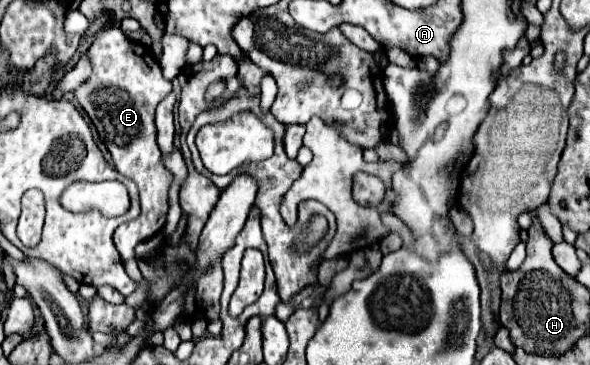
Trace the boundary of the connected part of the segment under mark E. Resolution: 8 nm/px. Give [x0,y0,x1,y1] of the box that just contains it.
[74,27,172,261]

